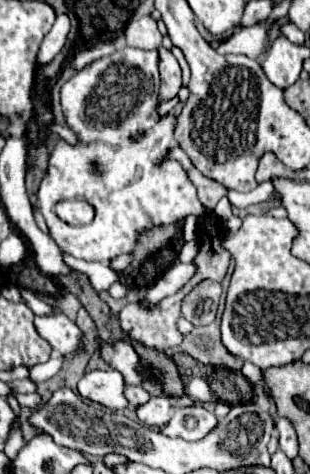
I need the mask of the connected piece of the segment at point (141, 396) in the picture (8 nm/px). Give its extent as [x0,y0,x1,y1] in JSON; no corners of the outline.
[124,385,150,411]

